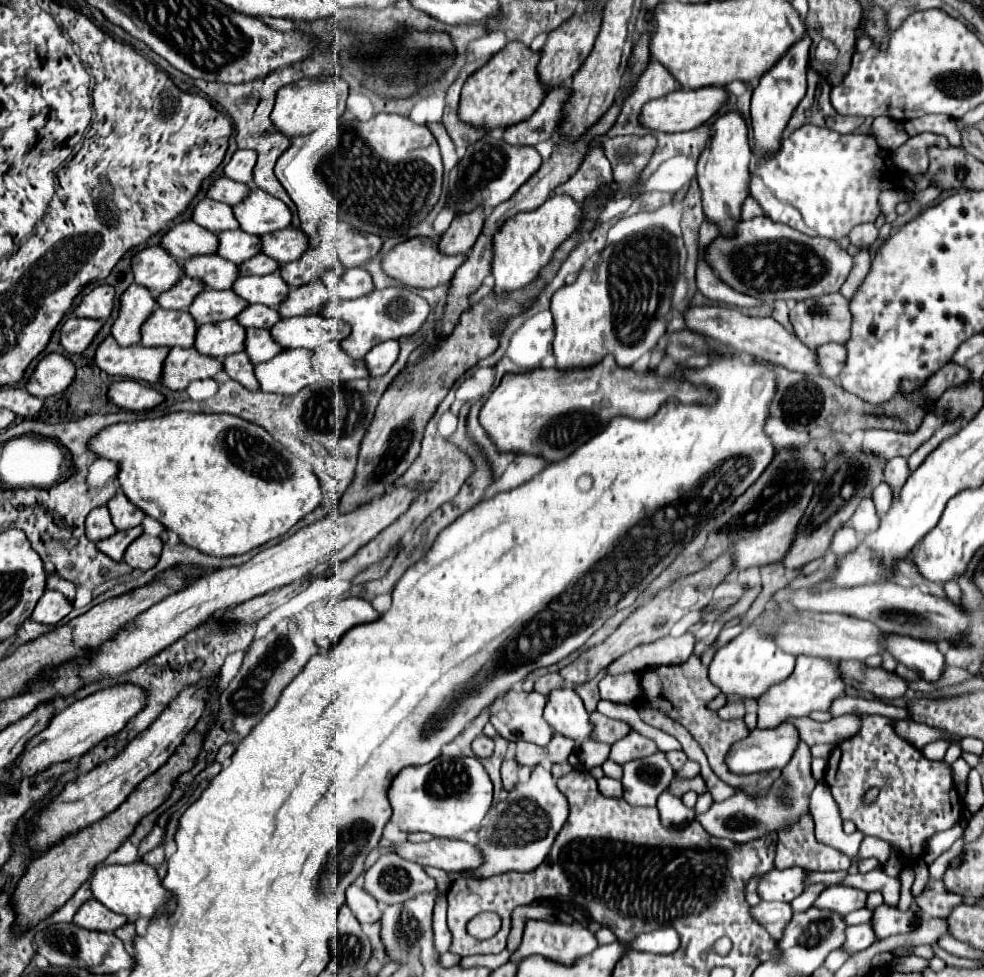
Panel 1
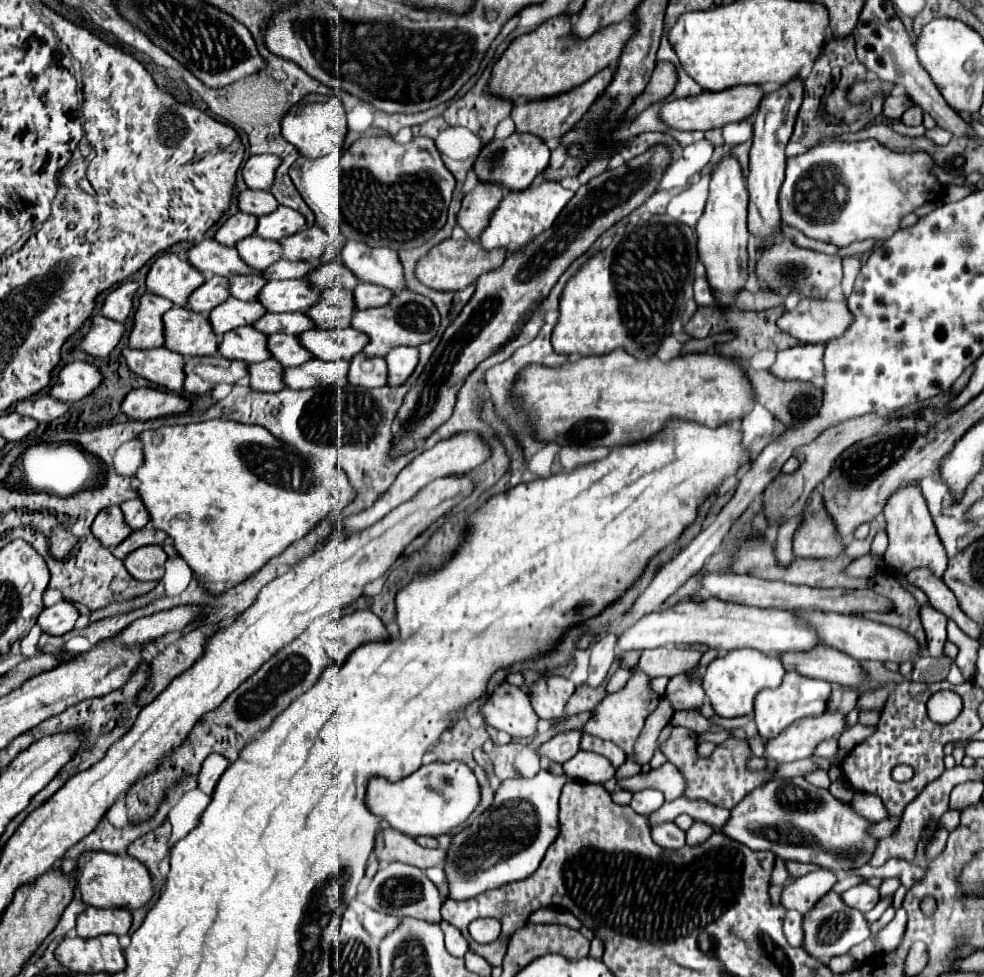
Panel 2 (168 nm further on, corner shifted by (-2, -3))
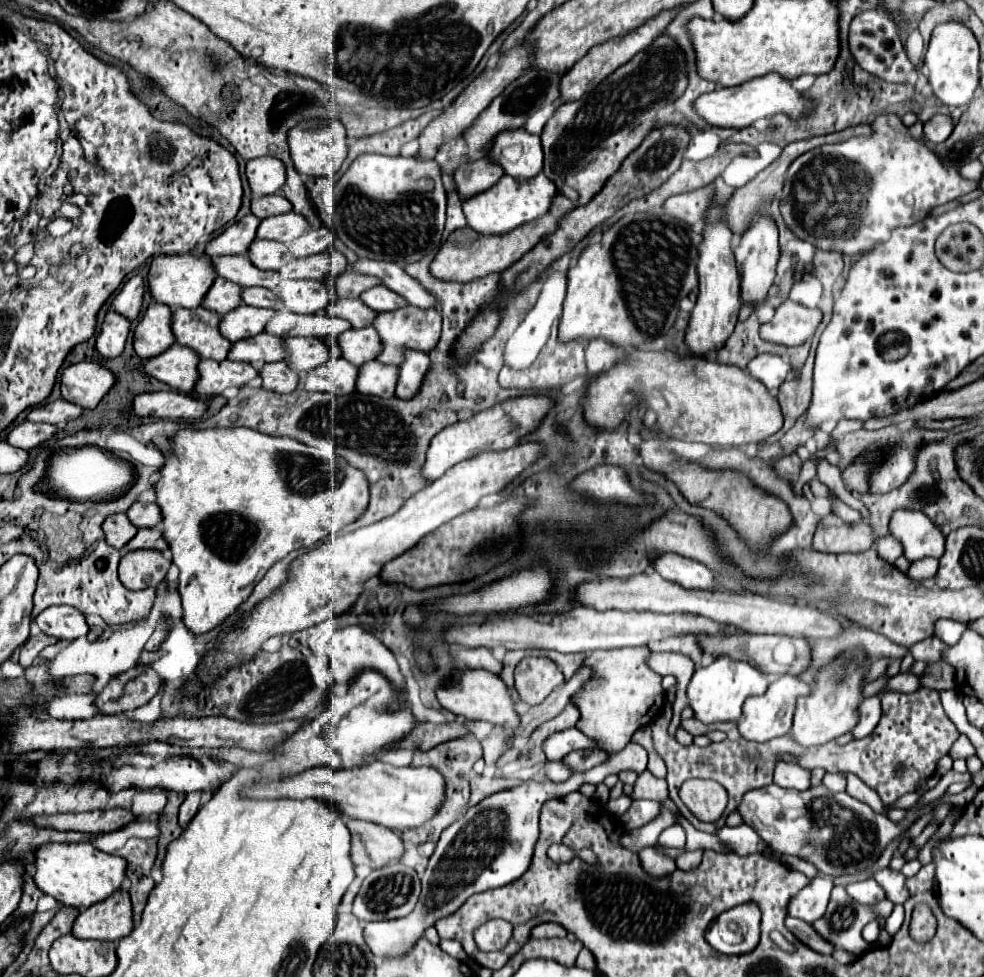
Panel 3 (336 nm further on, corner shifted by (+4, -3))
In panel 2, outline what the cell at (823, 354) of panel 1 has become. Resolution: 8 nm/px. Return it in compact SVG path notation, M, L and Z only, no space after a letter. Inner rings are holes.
M799 344L787 348L777 352L777 360L769 370L783 380L813 380L815 376L825 374L823 352L825 346L821 344Z

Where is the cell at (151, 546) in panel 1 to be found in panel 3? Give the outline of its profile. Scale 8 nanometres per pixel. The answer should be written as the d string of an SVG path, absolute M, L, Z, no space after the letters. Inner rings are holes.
M131 550L119 562L119 580L129 590L143 590L165 580L171 560L159 550Z

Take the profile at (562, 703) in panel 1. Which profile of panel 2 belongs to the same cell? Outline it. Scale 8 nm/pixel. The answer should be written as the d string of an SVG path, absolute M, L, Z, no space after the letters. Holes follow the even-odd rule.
M543 676L535 682L531 704L543 720L563 720L567 700L573 696L575 684L561 676Z

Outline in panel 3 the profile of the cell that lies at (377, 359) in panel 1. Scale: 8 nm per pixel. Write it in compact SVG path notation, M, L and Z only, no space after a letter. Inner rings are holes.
M409 350L405 354L405 362L399 368L399 382L397 382L397 398L413 398L419 394L423 378L431 366L427 352Z

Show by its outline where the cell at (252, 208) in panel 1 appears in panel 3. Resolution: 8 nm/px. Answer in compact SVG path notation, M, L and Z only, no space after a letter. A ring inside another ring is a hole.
M295 212L281 214L281 216L271 216L261 220L257 228L257 238L263 240L277 240L277 242L291 242L299 238L307 230L307 220Z

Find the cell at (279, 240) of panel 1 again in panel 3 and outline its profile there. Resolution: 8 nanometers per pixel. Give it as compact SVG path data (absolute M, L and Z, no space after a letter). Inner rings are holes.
M321 226L319 230L311 230L303 236L299 236L293 244L291 244L291 252L293 256L311 256L311 254L319 254L323 250L327 250L329 246L333 246L333 232L325 226Z

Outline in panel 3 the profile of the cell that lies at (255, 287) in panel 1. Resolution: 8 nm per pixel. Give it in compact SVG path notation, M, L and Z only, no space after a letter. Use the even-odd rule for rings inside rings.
M287 280L273 292L283 300L283 308L299 314L321 312L335 298L335 292L321 280Z

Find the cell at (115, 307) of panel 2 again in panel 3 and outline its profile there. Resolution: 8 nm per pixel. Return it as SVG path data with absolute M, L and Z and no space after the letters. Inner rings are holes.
M133 276L125 282L125 286L119 290L119 294L113 298L113 306L115 312L123 314L129 320L135 320L141 312L143 306L143 294L145 294L145 286L143 286L143 276Z

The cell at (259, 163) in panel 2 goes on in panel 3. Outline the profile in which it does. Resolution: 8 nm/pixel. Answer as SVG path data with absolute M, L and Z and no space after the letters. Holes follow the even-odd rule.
M273 156L255 158L247 162L247 180L253 196L277 194L285 184L285 166Z

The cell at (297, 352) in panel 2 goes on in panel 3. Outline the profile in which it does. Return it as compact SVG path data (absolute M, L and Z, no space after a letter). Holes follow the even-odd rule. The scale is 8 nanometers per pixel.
M285 338L285 350L287 350L287 362L295 372L309 372L321 364L325 364L331 358L339 358L339 344L337 340L325 340L319 338Z

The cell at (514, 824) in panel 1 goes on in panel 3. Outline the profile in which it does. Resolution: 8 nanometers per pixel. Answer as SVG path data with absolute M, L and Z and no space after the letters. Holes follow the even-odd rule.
M629 742L621 752L609 754L609 758L603 764L591 768L589 772L573 774L563 784L553 784L549 780L545 780L543 784L523 782L517 788L497 792L479 802L477 806L469 808L465 816L461 816L441 834L437 848L429 858L427 870L421 878L423 892L413 912L397 920L381 920L365 924L367 946L379 958L405 956L415 946L415 940L423 938L423 932L429 926L435 926L437 920L451 916L455 910L459 910L459 906L463 906L463 902L469 896L505 886L525 874L525 870L531 864L535 842L539 838L539 810L543 802L575 792L585 782L599 784L609 774L619 774L623 770L633 770L641 774L645 768L647 768L647 750L635 742Z

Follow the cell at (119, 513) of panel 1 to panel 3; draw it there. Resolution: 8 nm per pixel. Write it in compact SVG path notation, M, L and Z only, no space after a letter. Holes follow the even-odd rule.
M153 489L143 492L138 498L140 502L135 502L127 516L129 520L137 526L137 528L153 528L161 522L161 512L159 512L159 506L157 504L148 504L154 503L156 500L156 495Z

